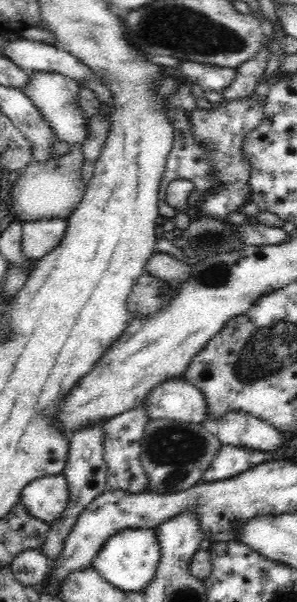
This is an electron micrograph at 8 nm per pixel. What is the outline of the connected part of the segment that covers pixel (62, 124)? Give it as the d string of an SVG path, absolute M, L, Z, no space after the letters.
M54 71L28 72L28 75L27 83L20 90L40 109L40 113L48 121L48 126L52 127L54 133L58 135L58 140L67 142L71 146L82 144L86 118L81 115L77 107L80 82Z

